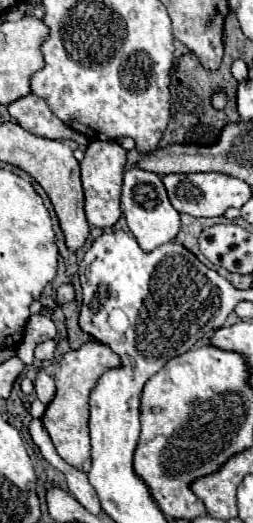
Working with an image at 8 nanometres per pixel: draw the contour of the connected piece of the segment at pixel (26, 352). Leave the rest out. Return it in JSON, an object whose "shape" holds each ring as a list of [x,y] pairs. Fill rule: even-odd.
{"shape":[[[42,314],[32,316],[28,320],[26,328],[24,328],[24,336],[22,336],[22,342],[20,342],[18,350],[16,350],[16,356],[24,364],[30,366],[34,362],[34,348],[36,348],[36,344],[52,340],[54,336],[56,336],[56,328],[54,328],[54,322],[48,316],[42,316]]]}

